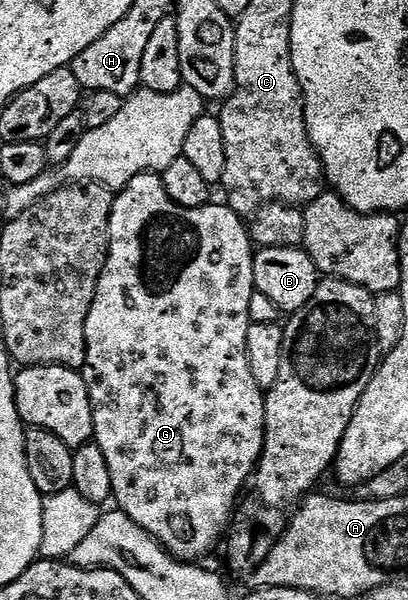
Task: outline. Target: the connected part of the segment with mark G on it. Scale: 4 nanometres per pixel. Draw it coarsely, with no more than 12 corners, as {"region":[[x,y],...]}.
{"region":[[113,198],[83,376],[112,500],[178,561],[265,450],[255,246]]}

